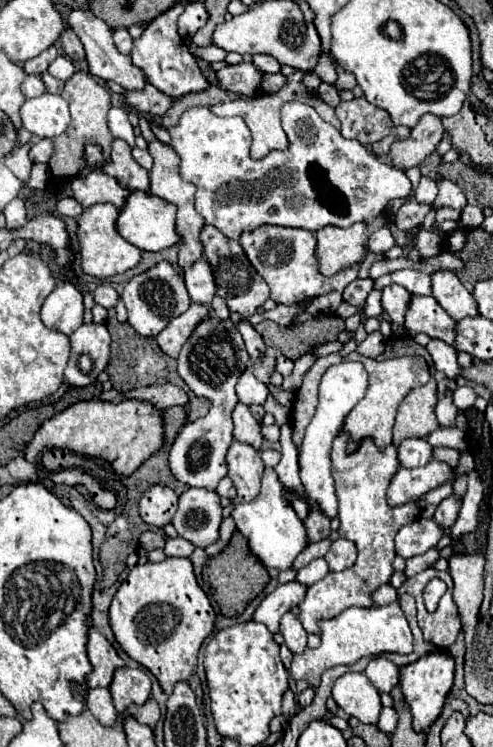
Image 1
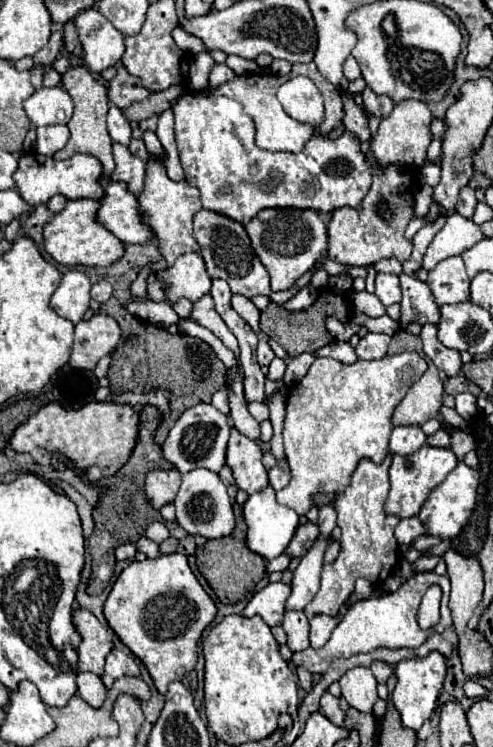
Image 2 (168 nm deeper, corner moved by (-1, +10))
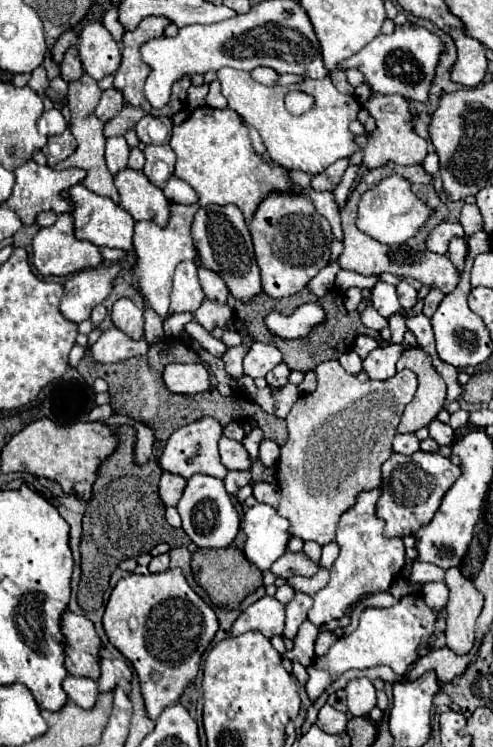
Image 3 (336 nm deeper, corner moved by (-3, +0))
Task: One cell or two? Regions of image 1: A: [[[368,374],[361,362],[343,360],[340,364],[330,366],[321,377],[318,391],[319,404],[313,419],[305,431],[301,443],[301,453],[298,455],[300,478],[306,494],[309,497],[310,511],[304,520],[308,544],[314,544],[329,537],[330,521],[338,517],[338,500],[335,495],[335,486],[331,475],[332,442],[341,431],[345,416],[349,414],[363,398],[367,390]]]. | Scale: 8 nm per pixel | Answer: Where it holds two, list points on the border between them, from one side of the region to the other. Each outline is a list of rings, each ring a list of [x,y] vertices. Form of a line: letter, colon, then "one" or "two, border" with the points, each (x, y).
A: two, border (311, 504), (313, 502), (329, 521)

